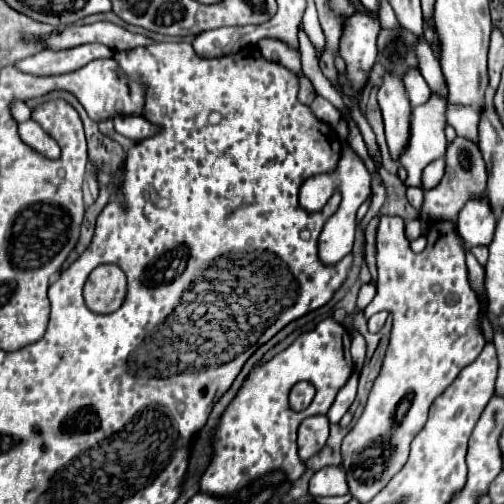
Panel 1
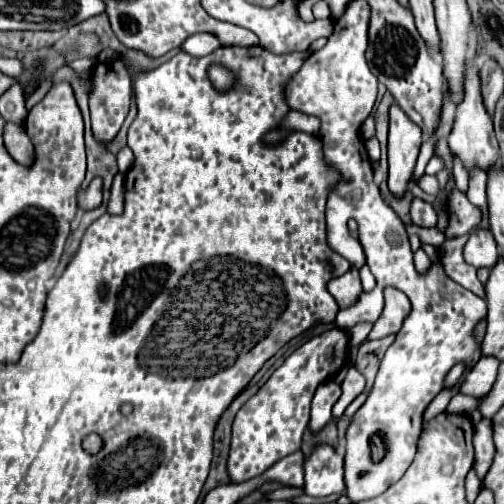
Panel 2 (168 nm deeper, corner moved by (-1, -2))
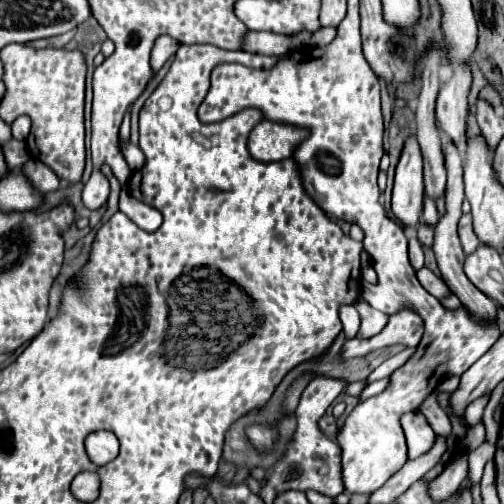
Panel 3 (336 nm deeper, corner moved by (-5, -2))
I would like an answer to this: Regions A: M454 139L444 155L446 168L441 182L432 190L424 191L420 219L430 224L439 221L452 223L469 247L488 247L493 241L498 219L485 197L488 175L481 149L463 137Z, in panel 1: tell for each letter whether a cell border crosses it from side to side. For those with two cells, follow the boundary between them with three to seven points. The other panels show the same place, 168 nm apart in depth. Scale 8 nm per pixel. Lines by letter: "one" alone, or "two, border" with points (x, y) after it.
A: two, border (484, 196), (475, 196), (470, 199), (458, 213), (456, 224)

